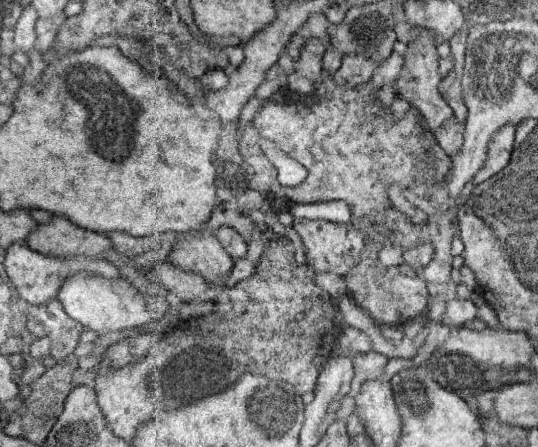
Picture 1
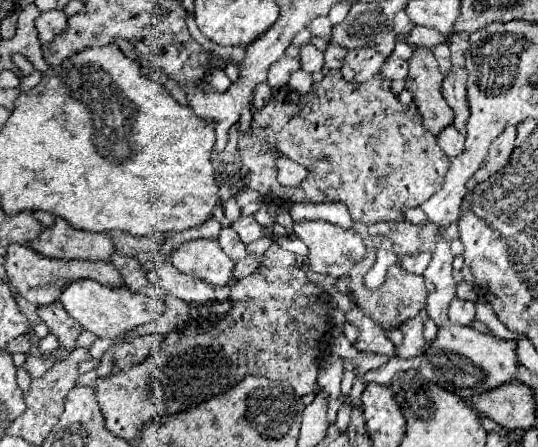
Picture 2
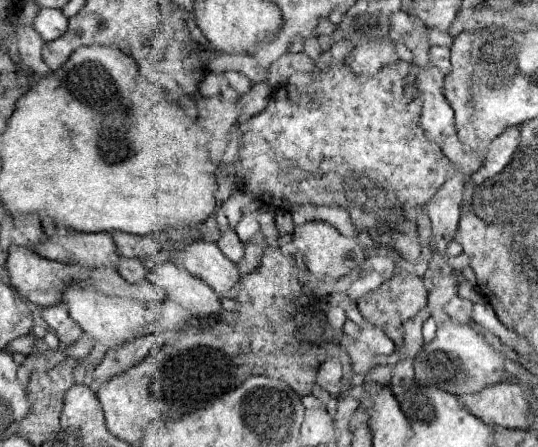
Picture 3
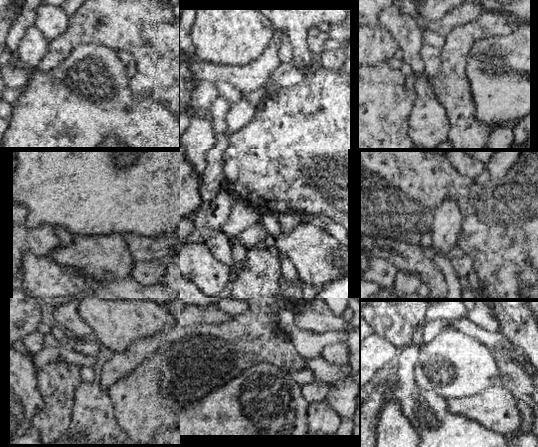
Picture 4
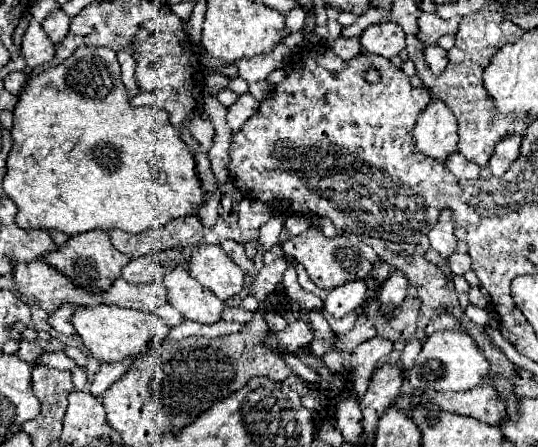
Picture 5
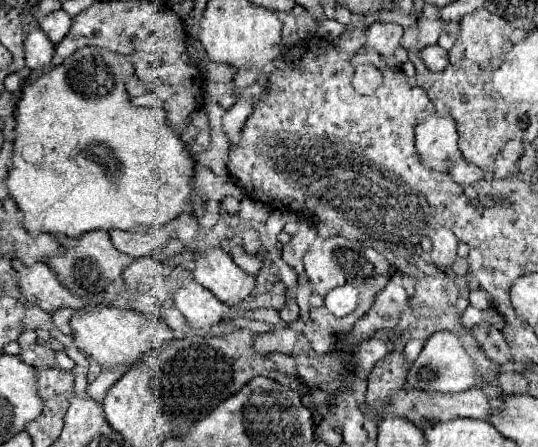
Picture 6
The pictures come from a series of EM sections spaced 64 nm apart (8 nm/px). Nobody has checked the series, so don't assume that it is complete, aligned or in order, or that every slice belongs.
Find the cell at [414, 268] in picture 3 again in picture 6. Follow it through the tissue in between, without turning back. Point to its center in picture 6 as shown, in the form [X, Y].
[389, 306]

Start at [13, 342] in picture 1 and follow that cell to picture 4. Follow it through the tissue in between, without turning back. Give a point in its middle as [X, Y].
[35, 342]

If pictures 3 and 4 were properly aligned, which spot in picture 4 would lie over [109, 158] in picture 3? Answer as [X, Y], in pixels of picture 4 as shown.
[121, 161]

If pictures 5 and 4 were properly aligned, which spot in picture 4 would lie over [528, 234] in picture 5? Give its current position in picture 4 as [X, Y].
[530, 237]

